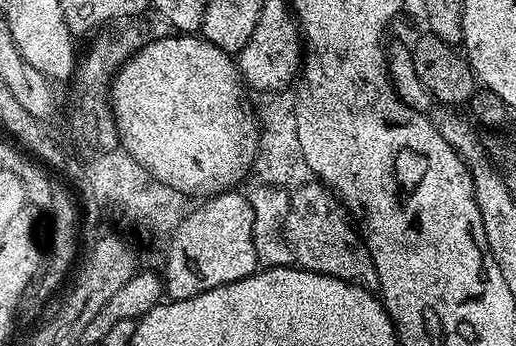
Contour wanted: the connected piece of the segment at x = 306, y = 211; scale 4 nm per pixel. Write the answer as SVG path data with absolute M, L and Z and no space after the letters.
M308 181L290 194L290 207L286 215L284 240L289 243L296 266L330 275L357 287L377 287L375 265L371 261L365 241L358 228L345 220L346 208L340 199L320 181Z

